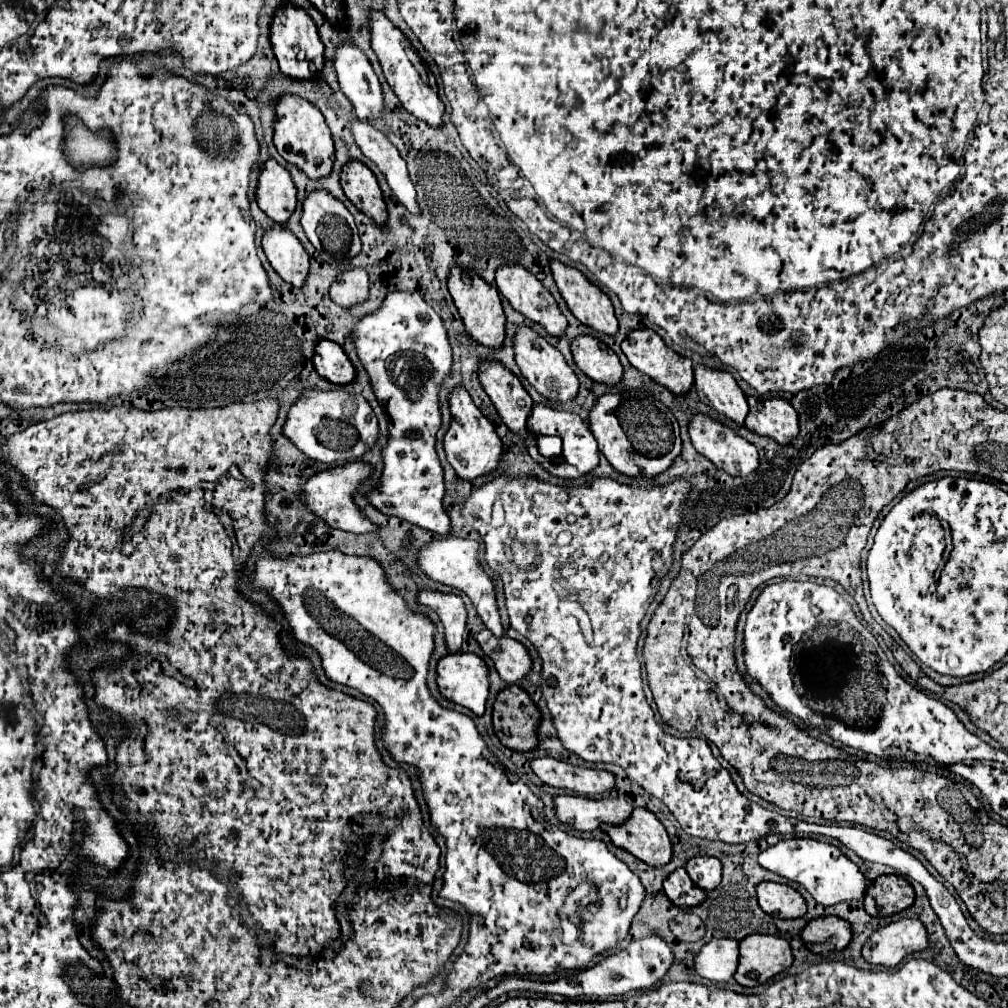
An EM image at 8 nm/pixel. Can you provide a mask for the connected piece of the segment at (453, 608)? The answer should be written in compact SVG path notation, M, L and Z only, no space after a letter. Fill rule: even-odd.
M423 589L417 597L421 605L431 607L439 619L445 625L445 641L451 653L457 653L463 635L467 631L467 609L463 605L463 599L455 593L441 593L435 589Z

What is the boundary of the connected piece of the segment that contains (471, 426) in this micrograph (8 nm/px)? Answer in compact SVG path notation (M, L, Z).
M459 387L455 393L451 393L449 401L451 401L453 421L445 435L445 453L447 453L447 461L451 463L455 473L465 481L473 481L481 475L497 471L501 457L503 457L503 443L497 437L495 427L475 407L475 403L471 401L469 393L463 387Z

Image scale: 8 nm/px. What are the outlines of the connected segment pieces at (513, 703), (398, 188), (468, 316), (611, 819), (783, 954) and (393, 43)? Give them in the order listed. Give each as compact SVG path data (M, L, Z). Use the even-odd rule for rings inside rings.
M519 685L505 687L493 705L493 727L499 741L517 753L537 749L537 723L541 713Z
M355 121L351 127L351 133L355 137L355 143L363 151L363 155L369 157L385 175L397 201L405 205L409 213L419 215L421 209L417 203L417 193L411 183L407 163L403 161L399 151L389 143L389 139L381 131L371 127L367 121Z
M463 267L451 269L447 287L449 287L449 293L455 301L455 307L459 309L459 315L461 315L465 329L471 335L471 339L483 347L493 347L493 349L501 347L501 343L505 341L505 313L501 307L499 291L493 285L487 285L475 273L465 271Z
M559 795L555 797L555 813L567 827L573 827L577 831L595 831L603 823L625 823L633 813L633 807L625 799L591 799L577 795Z
M749 935L739 947L739 967L735 981L743 987L767 983L793 965L791 945L773 935Z
M373 13L371 15L371 21L369 21L369 27L371 27L371 47L375 51L375 55L379 57L379 63L383 67L383 73L385 73L385 79L387 83L391 85L391 89L395 91L395 95L399 97L399 101L403 103L403 107L415 115L417 119L429 123L431 127L443 127L443 113L445 113L445 105L441 103L441 99L437 97L437 83L435 83L435 77L431 75L431 71L427 69L427 75L421 77L421 73L413 67L413 63L407 59L407 53L405 53L405 35L391 25L391 21L383 15L383 13Z

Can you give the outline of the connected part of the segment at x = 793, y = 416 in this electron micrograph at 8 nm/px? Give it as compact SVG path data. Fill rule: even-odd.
M747 397L749 415L745 427L757 435L775 439L779 445L789 445L799 435L799 417L797 411L785 399L767 399L757 401Z

